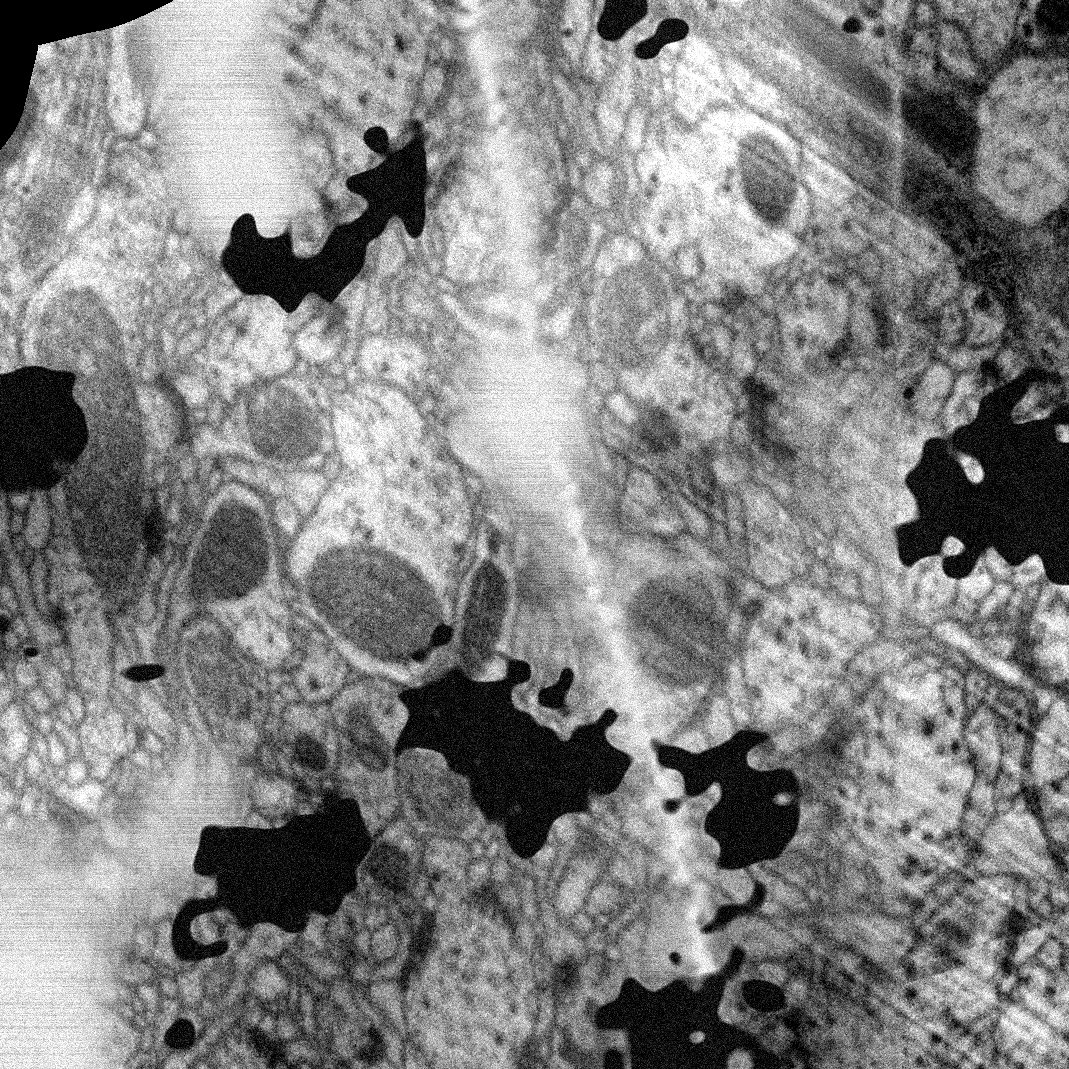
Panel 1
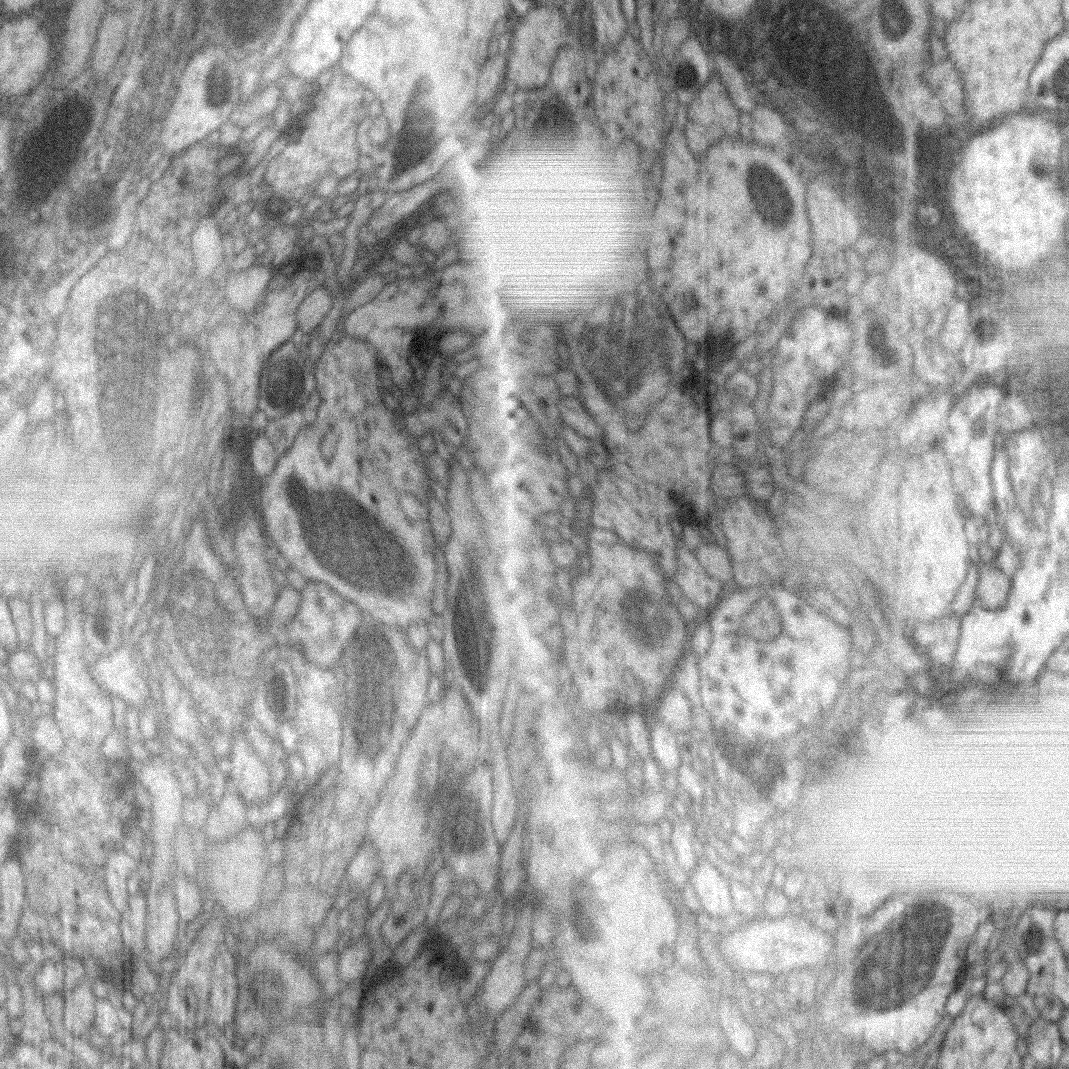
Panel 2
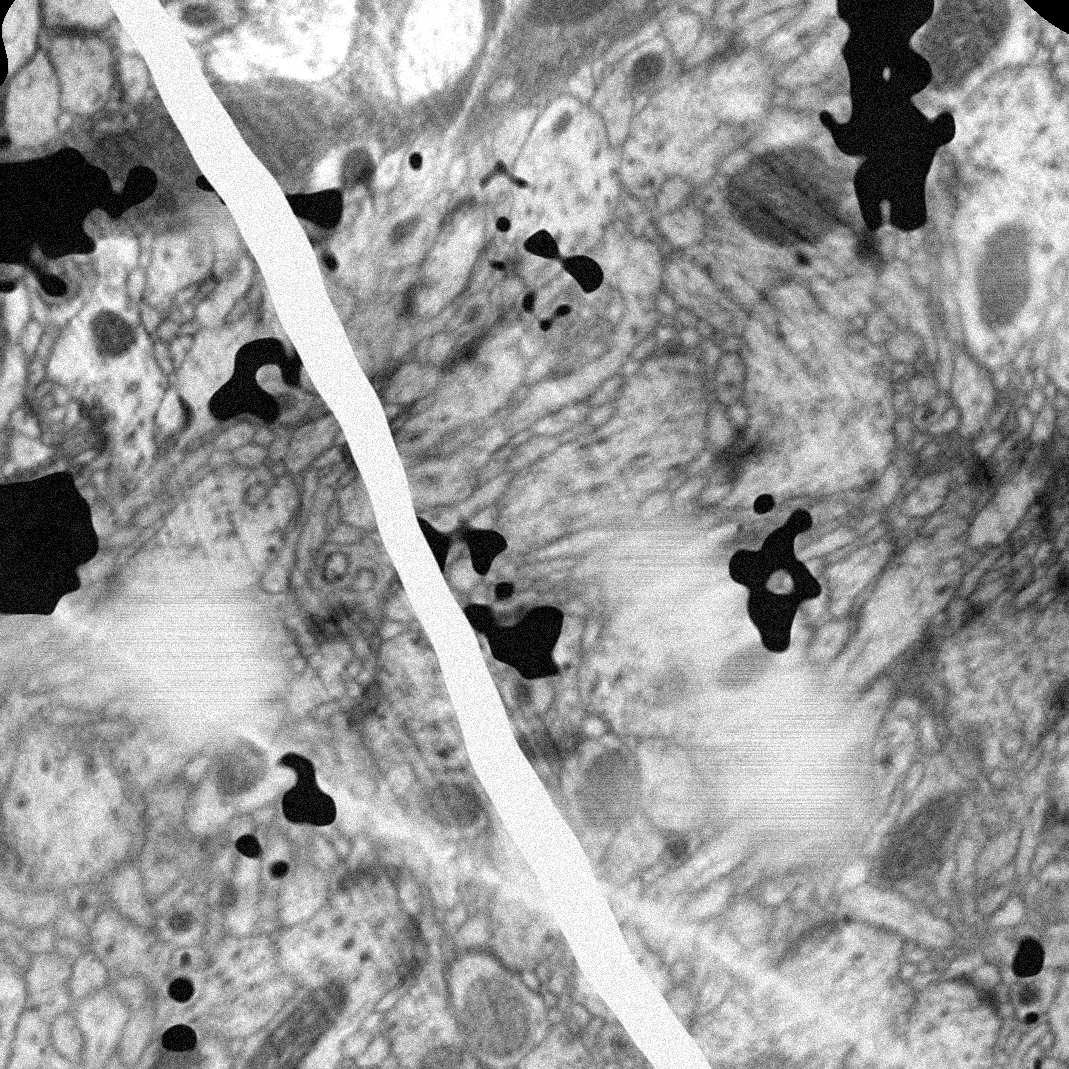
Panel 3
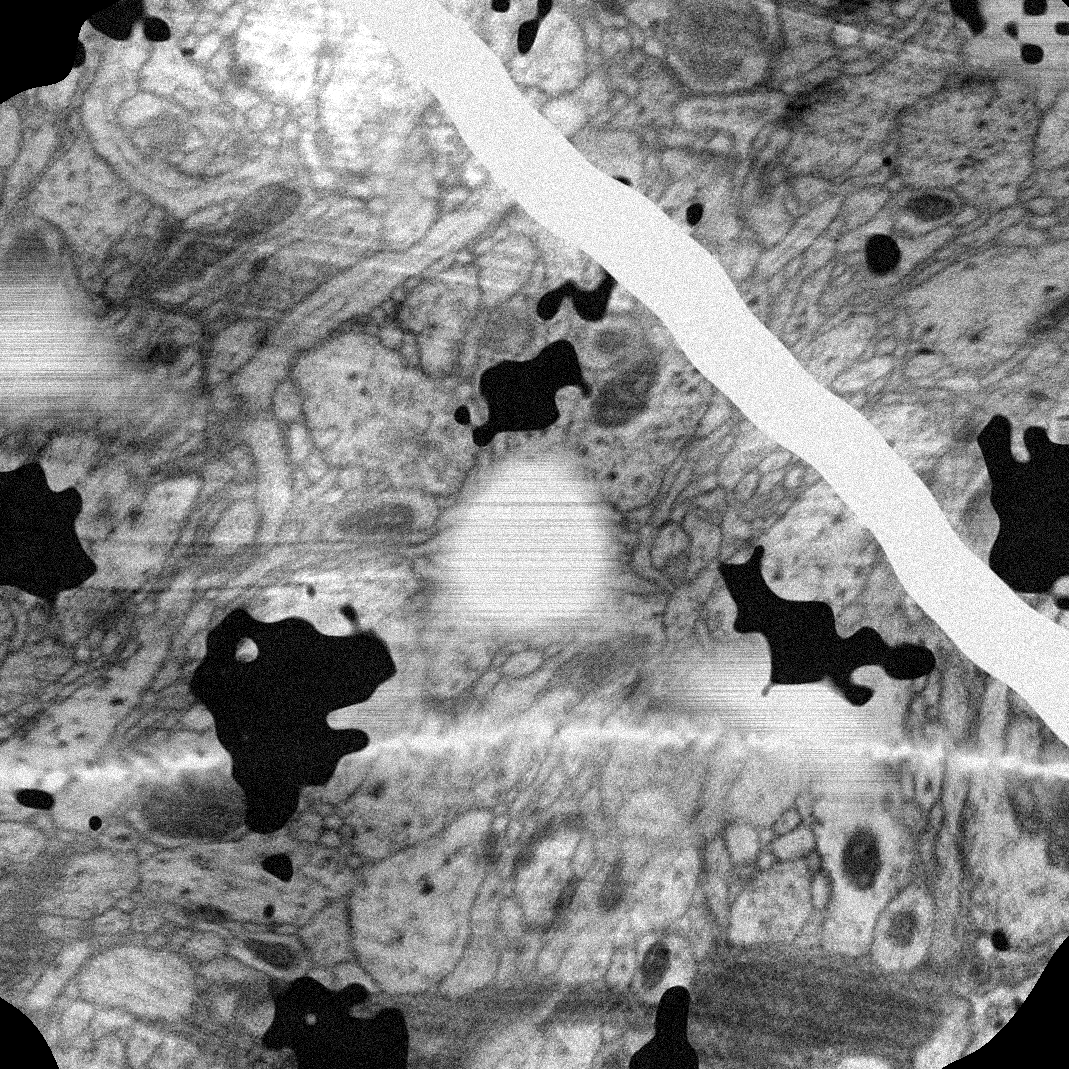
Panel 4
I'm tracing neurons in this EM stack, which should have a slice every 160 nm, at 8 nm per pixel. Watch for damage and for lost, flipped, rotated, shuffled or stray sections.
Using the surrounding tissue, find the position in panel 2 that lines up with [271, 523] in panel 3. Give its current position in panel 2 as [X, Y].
[723, 633]

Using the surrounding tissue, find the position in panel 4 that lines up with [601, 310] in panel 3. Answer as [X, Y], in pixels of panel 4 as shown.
[429, 770]

